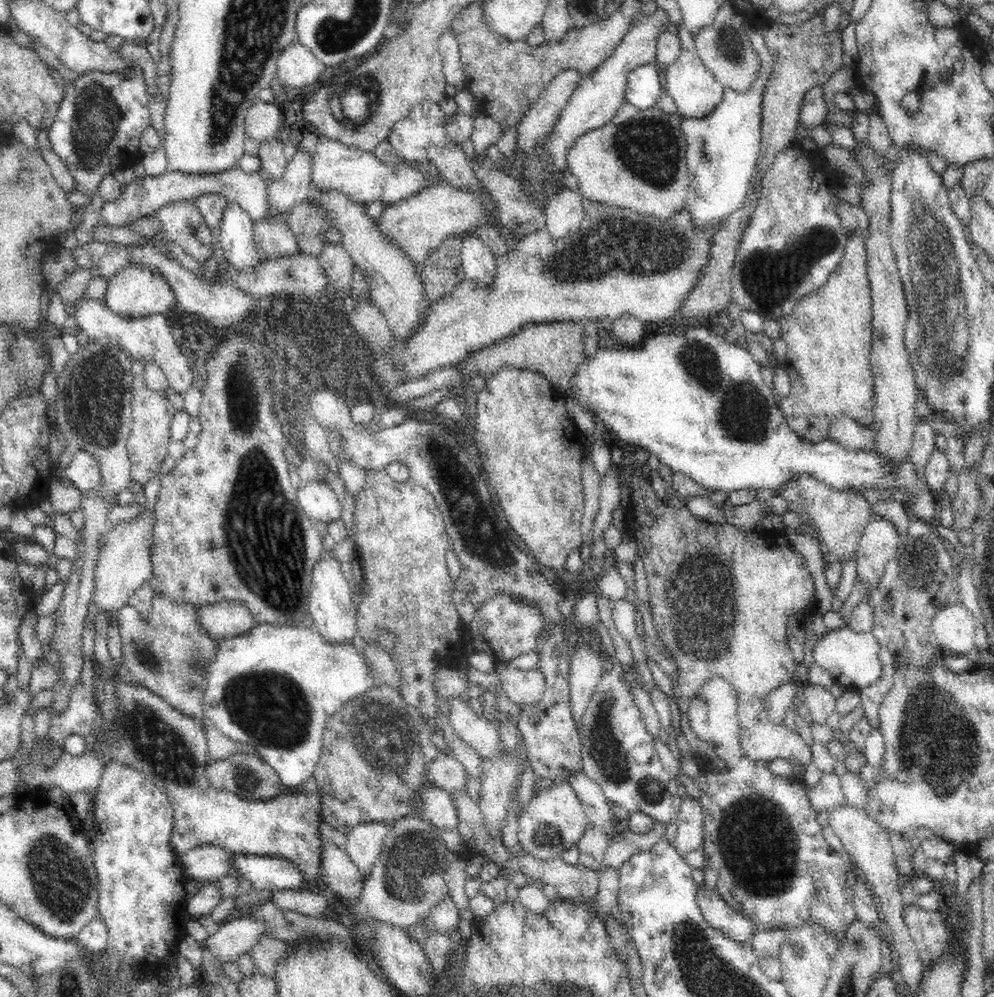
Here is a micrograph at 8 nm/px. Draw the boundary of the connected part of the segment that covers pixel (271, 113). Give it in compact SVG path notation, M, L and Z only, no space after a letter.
M256 101L246 112L244 128L246 129L246 136L259 143L278 136L283 113L282 106L277 102Z

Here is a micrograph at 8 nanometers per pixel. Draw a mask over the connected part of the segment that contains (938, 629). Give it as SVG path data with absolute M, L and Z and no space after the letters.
M959 602L948 603L944 608L938 609L934 615L932 628L937 635L938 646L942 654L966 655L976 650L974 635L978 620L963 604Z

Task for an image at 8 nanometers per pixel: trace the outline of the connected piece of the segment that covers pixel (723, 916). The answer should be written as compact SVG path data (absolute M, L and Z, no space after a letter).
M705 886L696 887L695 896L700 913L711 928L722 931L733 941L746 941L754 936L756 930L752 921L732 911L720 898L718 892L707 890Z

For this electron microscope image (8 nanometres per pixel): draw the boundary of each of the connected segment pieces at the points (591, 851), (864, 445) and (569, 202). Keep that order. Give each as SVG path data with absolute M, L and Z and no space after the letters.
M589 825L577 845L580 852L579 864L591 870L600 871L609 844L608 837L603 832Z
M842 414L832 421L829 438L859 450L868 450L875 446L878 437L872 425L861 426L850 416Z
M564 187L546 202L546 229L551 238L575 233L583 219L584 195L580 189Z

